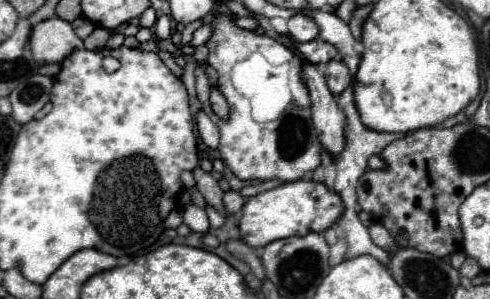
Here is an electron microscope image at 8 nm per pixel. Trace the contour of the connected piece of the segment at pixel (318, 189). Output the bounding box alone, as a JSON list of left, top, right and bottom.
[239,179,345,247]

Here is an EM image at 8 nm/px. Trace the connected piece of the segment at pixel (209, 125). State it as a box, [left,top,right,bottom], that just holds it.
[197,111,219,149]

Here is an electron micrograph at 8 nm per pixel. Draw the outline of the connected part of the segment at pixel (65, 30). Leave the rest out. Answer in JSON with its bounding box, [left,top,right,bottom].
[29,17,83,63]

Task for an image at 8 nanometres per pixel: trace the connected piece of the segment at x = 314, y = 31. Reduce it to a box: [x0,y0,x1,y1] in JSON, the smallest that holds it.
[289,13,319,41]

